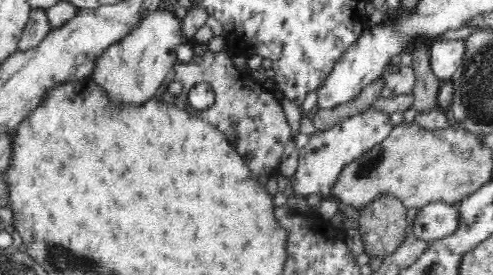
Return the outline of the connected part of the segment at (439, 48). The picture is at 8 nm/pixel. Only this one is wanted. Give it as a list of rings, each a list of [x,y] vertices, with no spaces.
[[[434,37],[431,44],[431,66],[442,80],[451,80],[458,70],[467,51],[468,37],[441,39]]]

